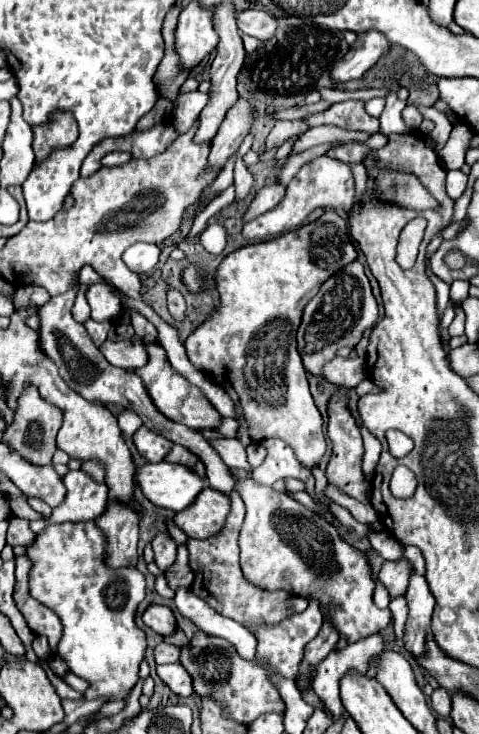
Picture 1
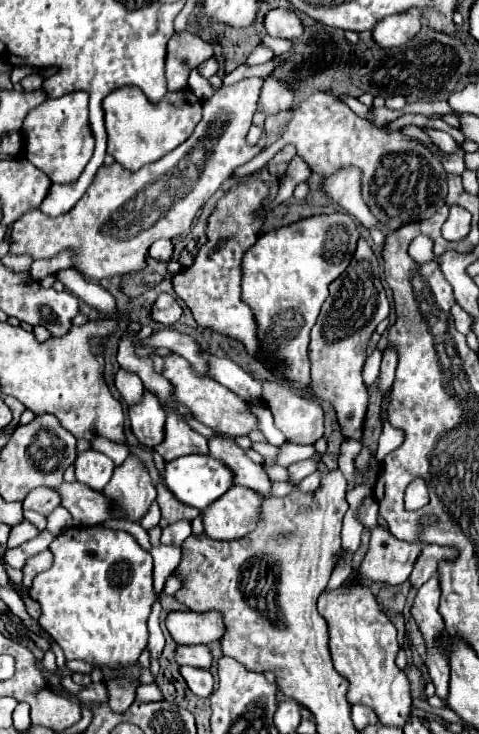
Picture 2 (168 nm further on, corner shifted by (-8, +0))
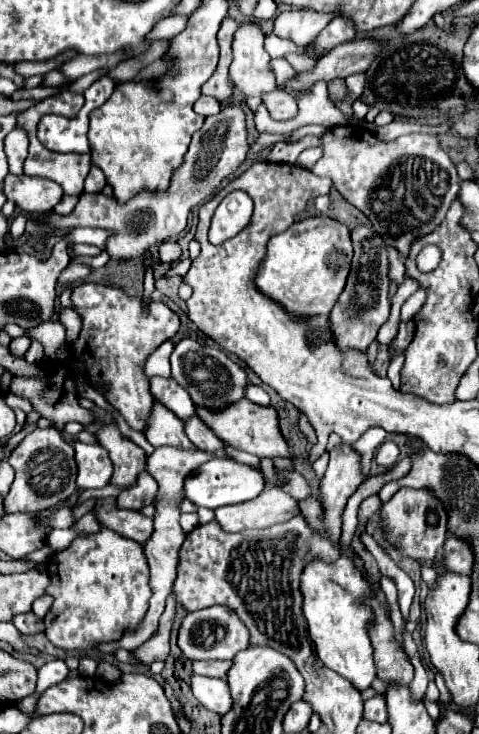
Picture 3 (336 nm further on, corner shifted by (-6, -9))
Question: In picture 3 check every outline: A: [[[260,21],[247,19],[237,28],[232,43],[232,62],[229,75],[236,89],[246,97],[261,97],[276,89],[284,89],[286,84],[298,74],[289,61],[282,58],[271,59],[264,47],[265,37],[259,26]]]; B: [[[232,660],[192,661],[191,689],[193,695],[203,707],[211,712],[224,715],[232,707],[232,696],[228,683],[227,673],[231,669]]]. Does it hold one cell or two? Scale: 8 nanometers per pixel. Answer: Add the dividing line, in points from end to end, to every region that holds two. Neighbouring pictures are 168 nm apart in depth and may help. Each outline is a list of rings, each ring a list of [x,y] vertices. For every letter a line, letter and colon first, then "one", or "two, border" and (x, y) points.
A: two, border (271, 59), (269, 61), (269, 68), (274, 76), (276, 88)
B: two, border (194, 674), (210, 676), (225, 679)

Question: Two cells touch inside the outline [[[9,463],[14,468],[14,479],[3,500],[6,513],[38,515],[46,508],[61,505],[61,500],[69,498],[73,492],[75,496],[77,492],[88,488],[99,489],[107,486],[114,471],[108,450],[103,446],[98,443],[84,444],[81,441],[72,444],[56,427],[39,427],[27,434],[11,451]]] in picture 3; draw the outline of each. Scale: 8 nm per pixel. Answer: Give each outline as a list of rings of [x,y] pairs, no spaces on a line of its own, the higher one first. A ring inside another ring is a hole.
[[[35,428],[27,434],[24,440],[11,451],[9,463],[14,468],[14,479],[7,496],[4,496],[3,506],[6,513],[39,512],[61,505],[61,500],[79,492],[76,485],[76,466],[73,445],[65,438],[60,429]]]
[[[76,441],[72,445],[78,469],[76,485],[79,491],[107,486],[114,471],[108,450],[98,443],[84,444],[84,442]]]

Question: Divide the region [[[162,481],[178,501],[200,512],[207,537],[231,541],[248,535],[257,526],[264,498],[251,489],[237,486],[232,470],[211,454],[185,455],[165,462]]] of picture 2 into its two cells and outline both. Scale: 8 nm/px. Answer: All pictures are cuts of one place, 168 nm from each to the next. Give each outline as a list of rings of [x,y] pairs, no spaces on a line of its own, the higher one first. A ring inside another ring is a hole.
[[[194,454],[165,462],[162,481],[178,501],[200,512],[232,488],[235,475],[228,466],[225,466],[224,462],[217,461],[217,458],[211,457],[211,454]]]
[[[234,483],[224,496],[200,511],[205,535],[218,541],[248,535],[257,526],[263,501],[260,494]]]

